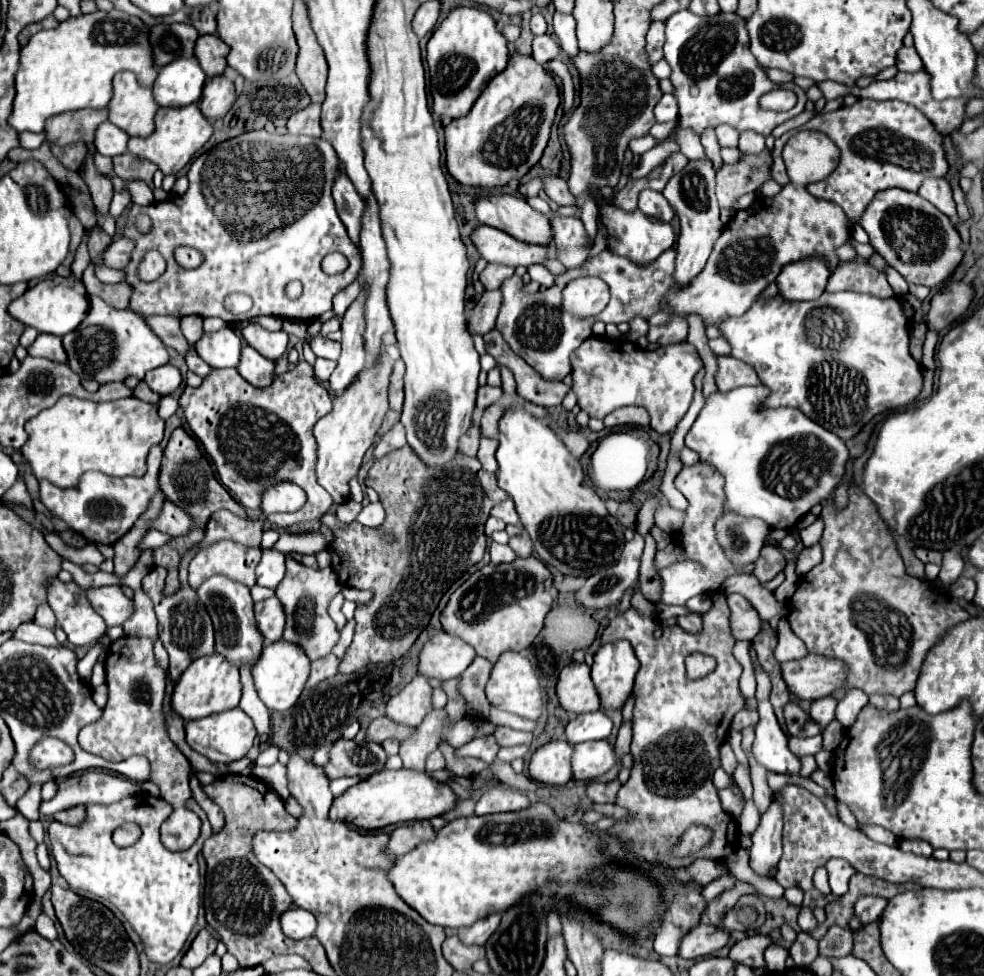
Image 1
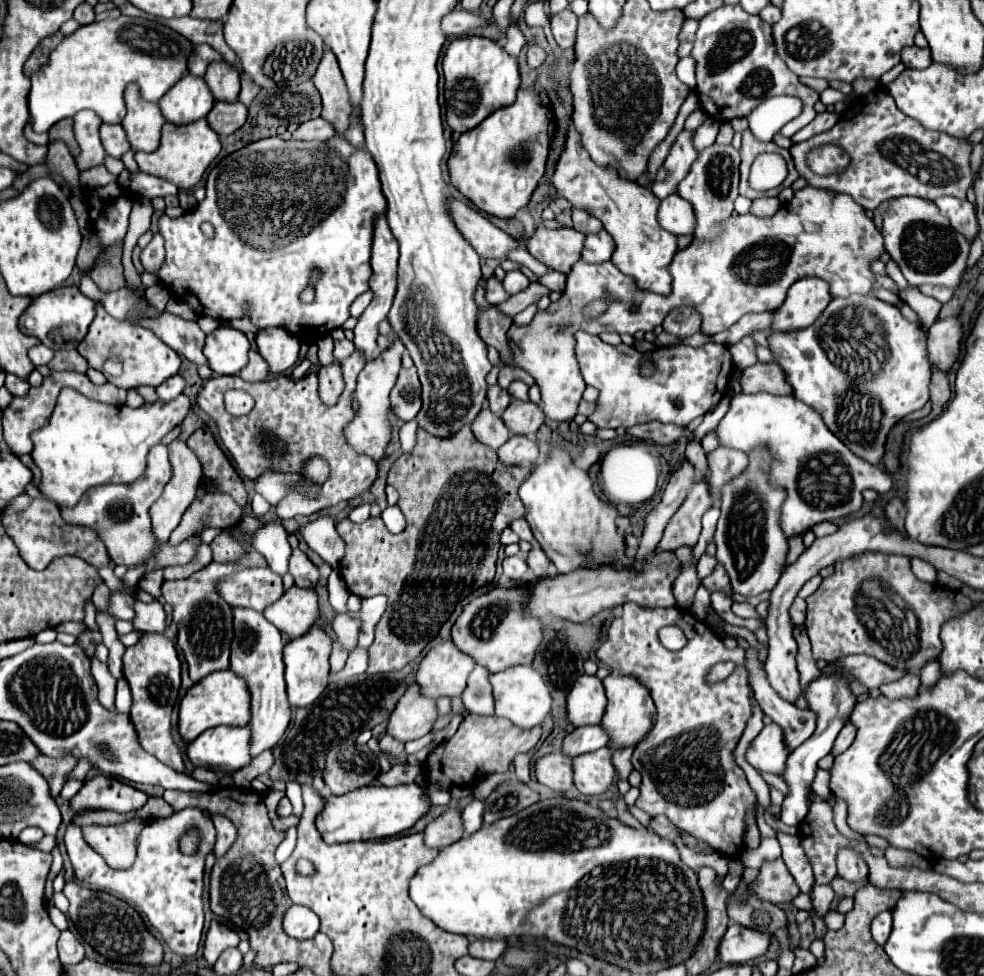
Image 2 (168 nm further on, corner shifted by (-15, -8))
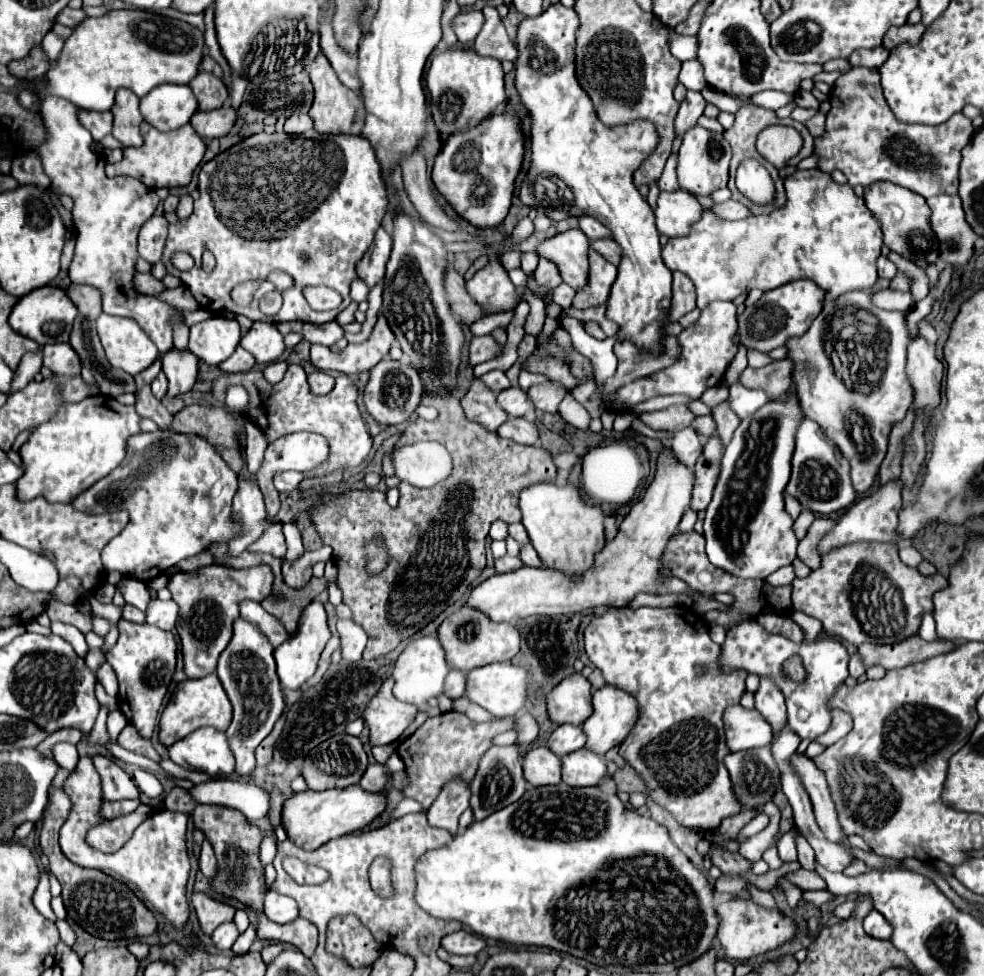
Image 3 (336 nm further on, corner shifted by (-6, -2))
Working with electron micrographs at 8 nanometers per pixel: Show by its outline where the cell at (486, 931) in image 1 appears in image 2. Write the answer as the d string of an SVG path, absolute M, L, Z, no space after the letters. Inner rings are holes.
M473 940L469 944L469 956L481 960L497 960L505 950L505 940Z

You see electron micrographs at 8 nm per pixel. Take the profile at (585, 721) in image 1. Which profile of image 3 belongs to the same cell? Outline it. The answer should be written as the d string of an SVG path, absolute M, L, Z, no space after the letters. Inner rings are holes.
M562 724L558 726L550 738L548 738L548 748L558 756L566 756L578 748L582 748L586 744L586 734L582 730L582 726L574 726L574 724Z

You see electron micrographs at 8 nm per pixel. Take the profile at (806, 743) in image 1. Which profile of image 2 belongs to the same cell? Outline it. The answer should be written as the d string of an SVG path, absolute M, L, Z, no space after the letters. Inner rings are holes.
M821 672L819 678L815 678L813 682L807 684L805 688L805 700L807 700L807 708L811 708L811 712L817 714L817 728L811 734L811 738L807 738L787 760L787 768L783 772L783 778L787 780L791 792L783 802L783 810L779 820L783 824L789 826L799 826L799 822L803 822L803 818L807 816L809 810L809 784L815 778L815 770L817 770L817 762L827 756L833 748L833 742L839 734L839 730L845 726L845 722L849 720L853 706L857 702L857 698L851 694L849 690L849 682L845 676L835 674L835 672Z

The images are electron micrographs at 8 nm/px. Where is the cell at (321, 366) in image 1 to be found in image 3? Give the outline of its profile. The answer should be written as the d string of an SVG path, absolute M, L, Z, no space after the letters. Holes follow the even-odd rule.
M322 370L308 374L308 384L314 396L326 396L334 388L334 378Z

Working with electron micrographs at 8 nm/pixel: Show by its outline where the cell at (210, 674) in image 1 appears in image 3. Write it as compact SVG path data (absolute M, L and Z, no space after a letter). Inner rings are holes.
M208 674L196 680L184 680L178 684L172 704L164 708L164 714L160 718L160 742L164 746L172 746L174 742L178 742L180 738L184 738L186 734L190 734L200 726L214 726L224 732L230 726L230 720L232 720L232 704L216 674Z

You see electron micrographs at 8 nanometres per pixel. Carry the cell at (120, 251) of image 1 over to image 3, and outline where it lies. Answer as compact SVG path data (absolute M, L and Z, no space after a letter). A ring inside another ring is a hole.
M152 216L140 230L138 238L138 254L150 264L156 264L162 256L162 248L166 242L168 222L164 216Z

